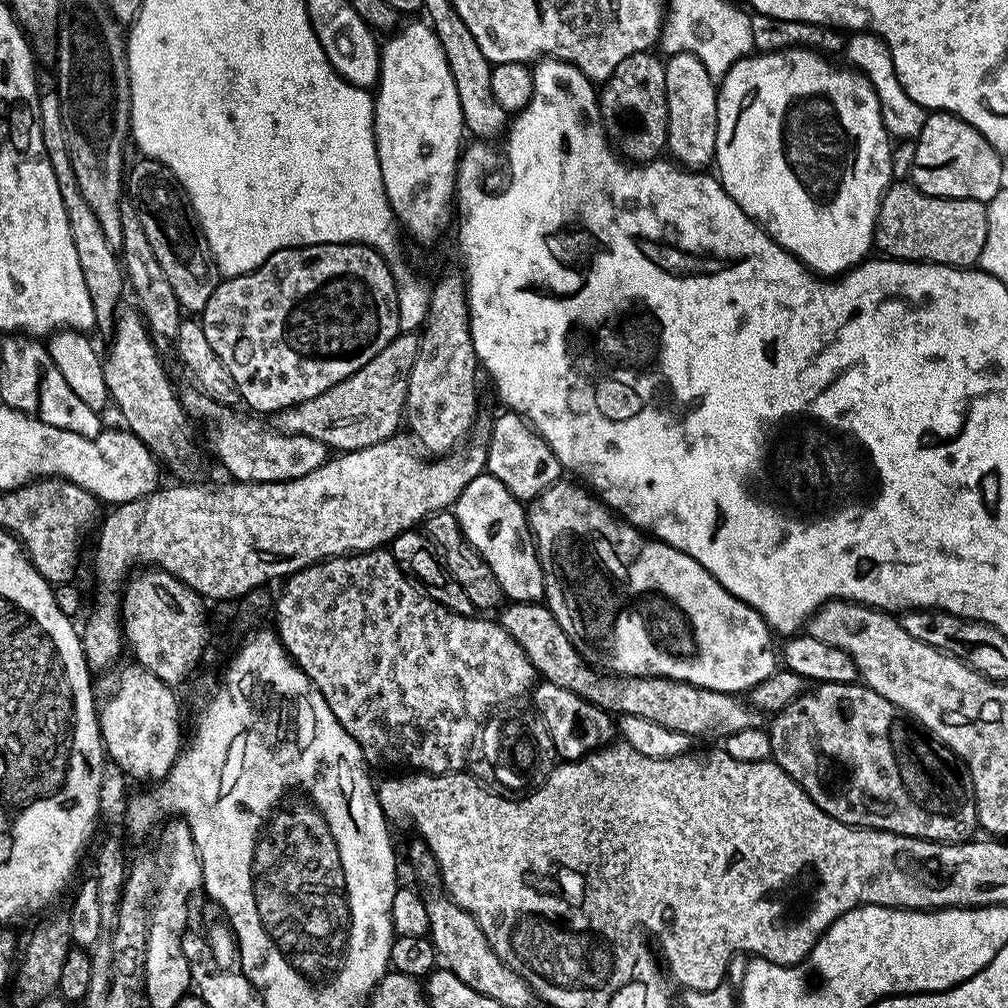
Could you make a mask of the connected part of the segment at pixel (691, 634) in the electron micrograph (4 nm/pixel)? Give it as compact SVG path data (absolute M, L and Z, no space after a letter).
M561 478L527 505L528 527L532 529L532 539L536 541L536 553L544 575L544 600L548 608L558 618L558 626L572 640L584 659L597 669L618 676L661 676L671 680L681 680L694 686L702 686L706 690L718 690L733 694L747 693L758 682L770 678L778 670L778 648L772 645L774 633L768 623L746 602L742 602L734 594L730 594L715 580L697 560L690 558L682 550L645 534L627 520L616 515L600 501L583 483Z

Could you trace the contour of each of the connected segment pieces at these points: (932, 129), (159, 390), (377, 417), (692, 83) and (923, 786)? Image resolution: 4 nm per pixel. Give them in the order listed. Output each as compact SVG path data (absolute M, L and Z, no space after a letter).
M929 114L914 143L916 149L910 180L926 194L955 200L986 202L994 198L994 194L998 194L1005 183L1001 153L996 152L994 146L986 142L986 138L982 138L978 129L954 114Z
M132 306L117 308L110 335L112 345L108 348L108 356L106 352L103 357L104 376L111 403L114 408L116 404L124 419L123 427L139 437L165 465L168 463L170 467L176 468L180 460L194 459L196 444L188 433L189 417L178 392L176 396L172 389L172 380L160 361L161 353L148 332L143 316Z
M406 332L396 336L388 343L386 350L378 350L378 354L374 354L374 358L370 358L370 362L366 362L366 366L362 366L362 370L350 374L350 378L330 386L330 390L326 390L306 402L295 404L285 408L283 412L275 413L275 427L281 432L318 438L318 442L322 442L329 450L335 450L337 453L357 452L383 440L393 439L397 435L396 427L399 424L401 427L402 421L405 419L404 403L408 393L410 370L414 370L414 358L418 358L419 345L420 338L416 332Z
M679 52L668 56L666 70L666 102L668 103L667 155L689 170L704 170L715 161L718 138L717 81L710 78L706 66L694 54Z
M863 682L851 684L817 683L801 692L798 698L791 700L782 711L775 713L771 720L772 728L767 729L770 746L772 747L771 759L775 760L776 765L810 797L814 806L818 806L826 814L830 814L830 818L834 818L843 824L851 824L854 828L873 828L883 832L902 834L910 838L937 840L940 844L963 844L971 841L977 835L976 795L974 794L974 786L966 779L966 769L960 757L955 756L931 732L917 727L907 712L903 712L901 708L894 706L894 702L882 698L882 694L878 694L867 684Z

